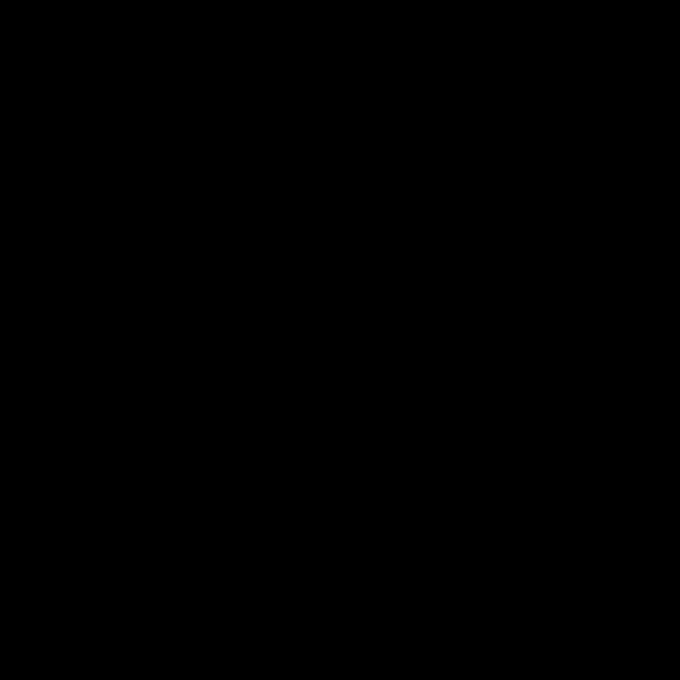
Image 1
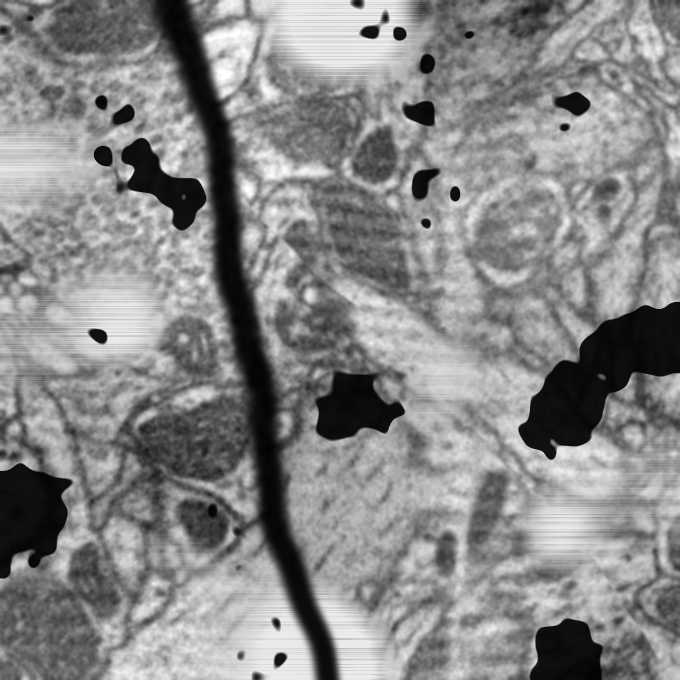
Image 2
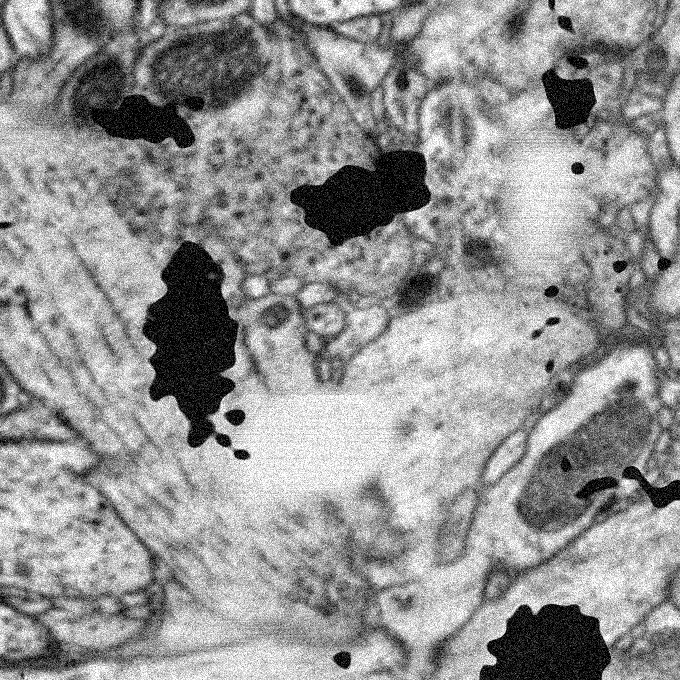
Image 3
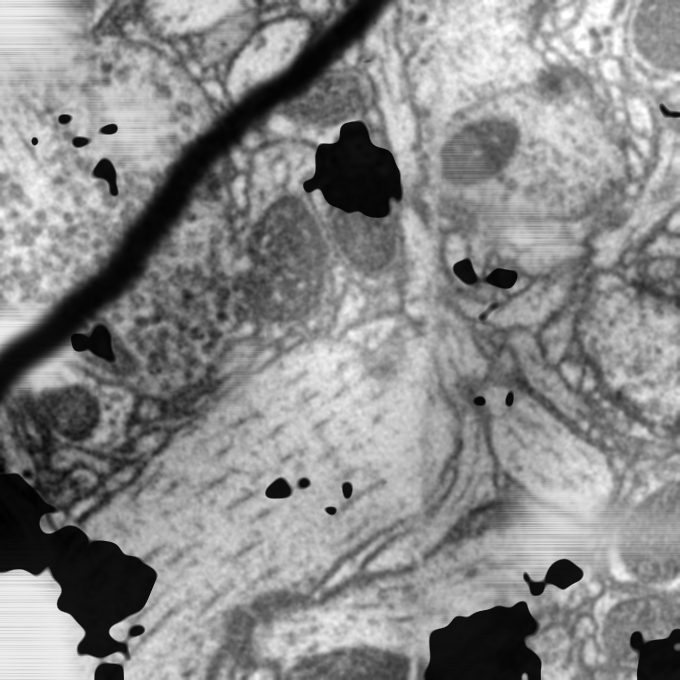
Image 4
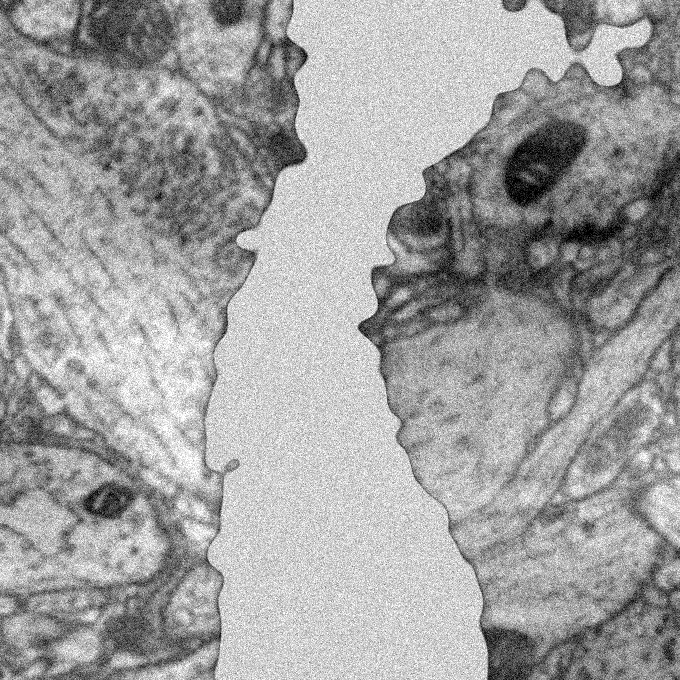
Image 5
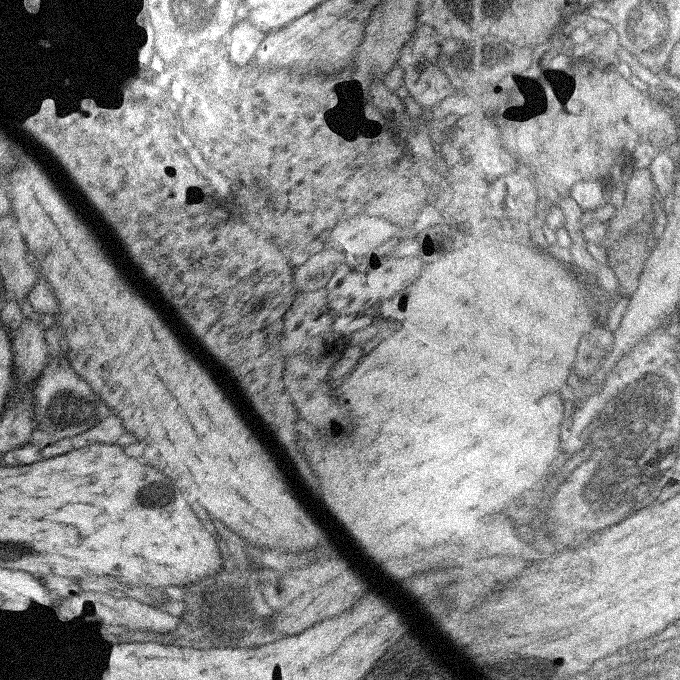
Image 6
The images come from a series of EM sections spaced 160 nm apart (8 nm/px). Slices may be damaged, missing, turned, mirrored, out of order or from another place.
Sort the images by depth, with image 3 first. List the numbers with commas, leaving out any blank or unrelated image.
3, 6, 5, 4, 2

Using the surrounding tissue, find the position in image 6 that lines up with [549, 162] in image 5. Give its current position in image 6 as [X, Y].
[522, 130]

